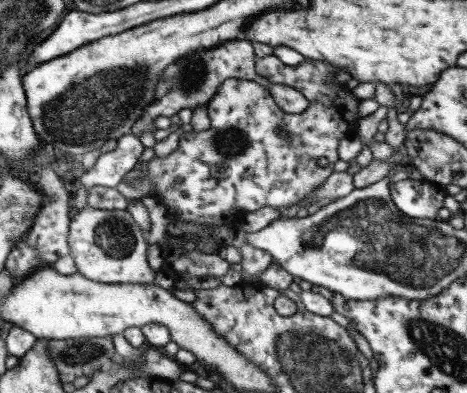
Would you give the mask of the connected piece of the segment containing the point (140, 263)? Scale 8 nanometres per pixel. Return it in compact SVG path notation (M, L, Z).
M87 205L81 212L73 211L68 246L77 272L90 280L106 284L154 283L156 271L148 264L146 236L127 210L95 210Z

